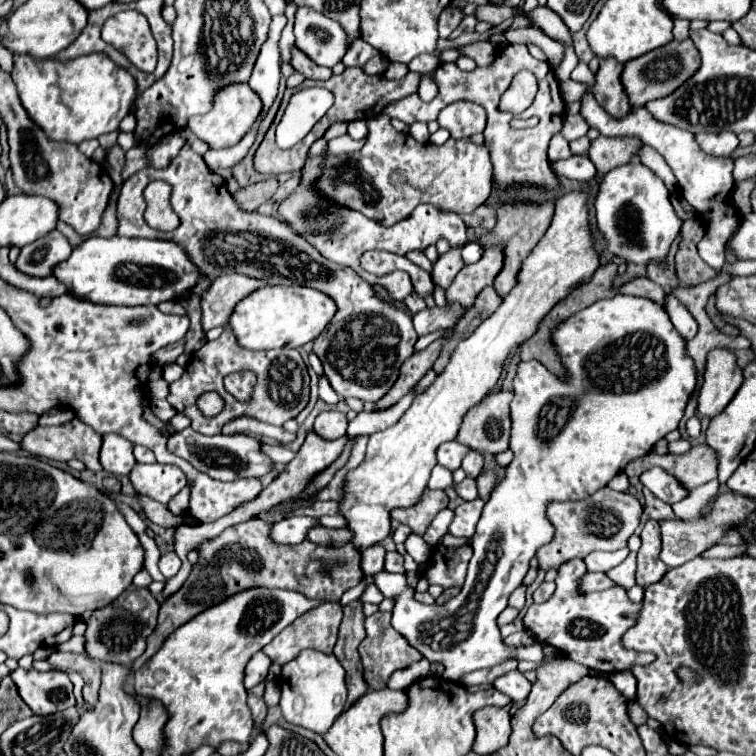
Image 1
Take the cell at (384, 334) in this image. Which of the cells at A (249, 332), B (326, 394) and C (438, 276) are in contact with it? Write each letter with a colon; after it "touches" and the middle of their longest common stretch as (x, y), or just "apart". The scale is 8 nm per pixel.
A: touches (312, 288)
B: touches (332, 387)
C: apart

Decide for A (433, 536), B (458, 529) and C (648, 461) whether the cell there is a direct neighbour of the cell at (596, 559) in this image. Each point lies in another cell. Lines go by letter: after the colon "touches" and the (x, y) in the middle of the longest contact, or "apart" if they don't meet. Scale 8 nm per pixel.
A: apart
B: apart
C: apart

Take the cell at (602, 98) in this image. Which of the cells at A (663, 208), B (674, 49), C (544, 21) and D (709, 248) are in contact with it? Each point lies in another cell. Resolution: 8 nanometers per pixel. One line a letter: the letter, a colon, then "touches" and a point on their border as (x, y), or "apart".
A: apart
B: touches (624, 87)
C: apart
D: touches (605, 109)

